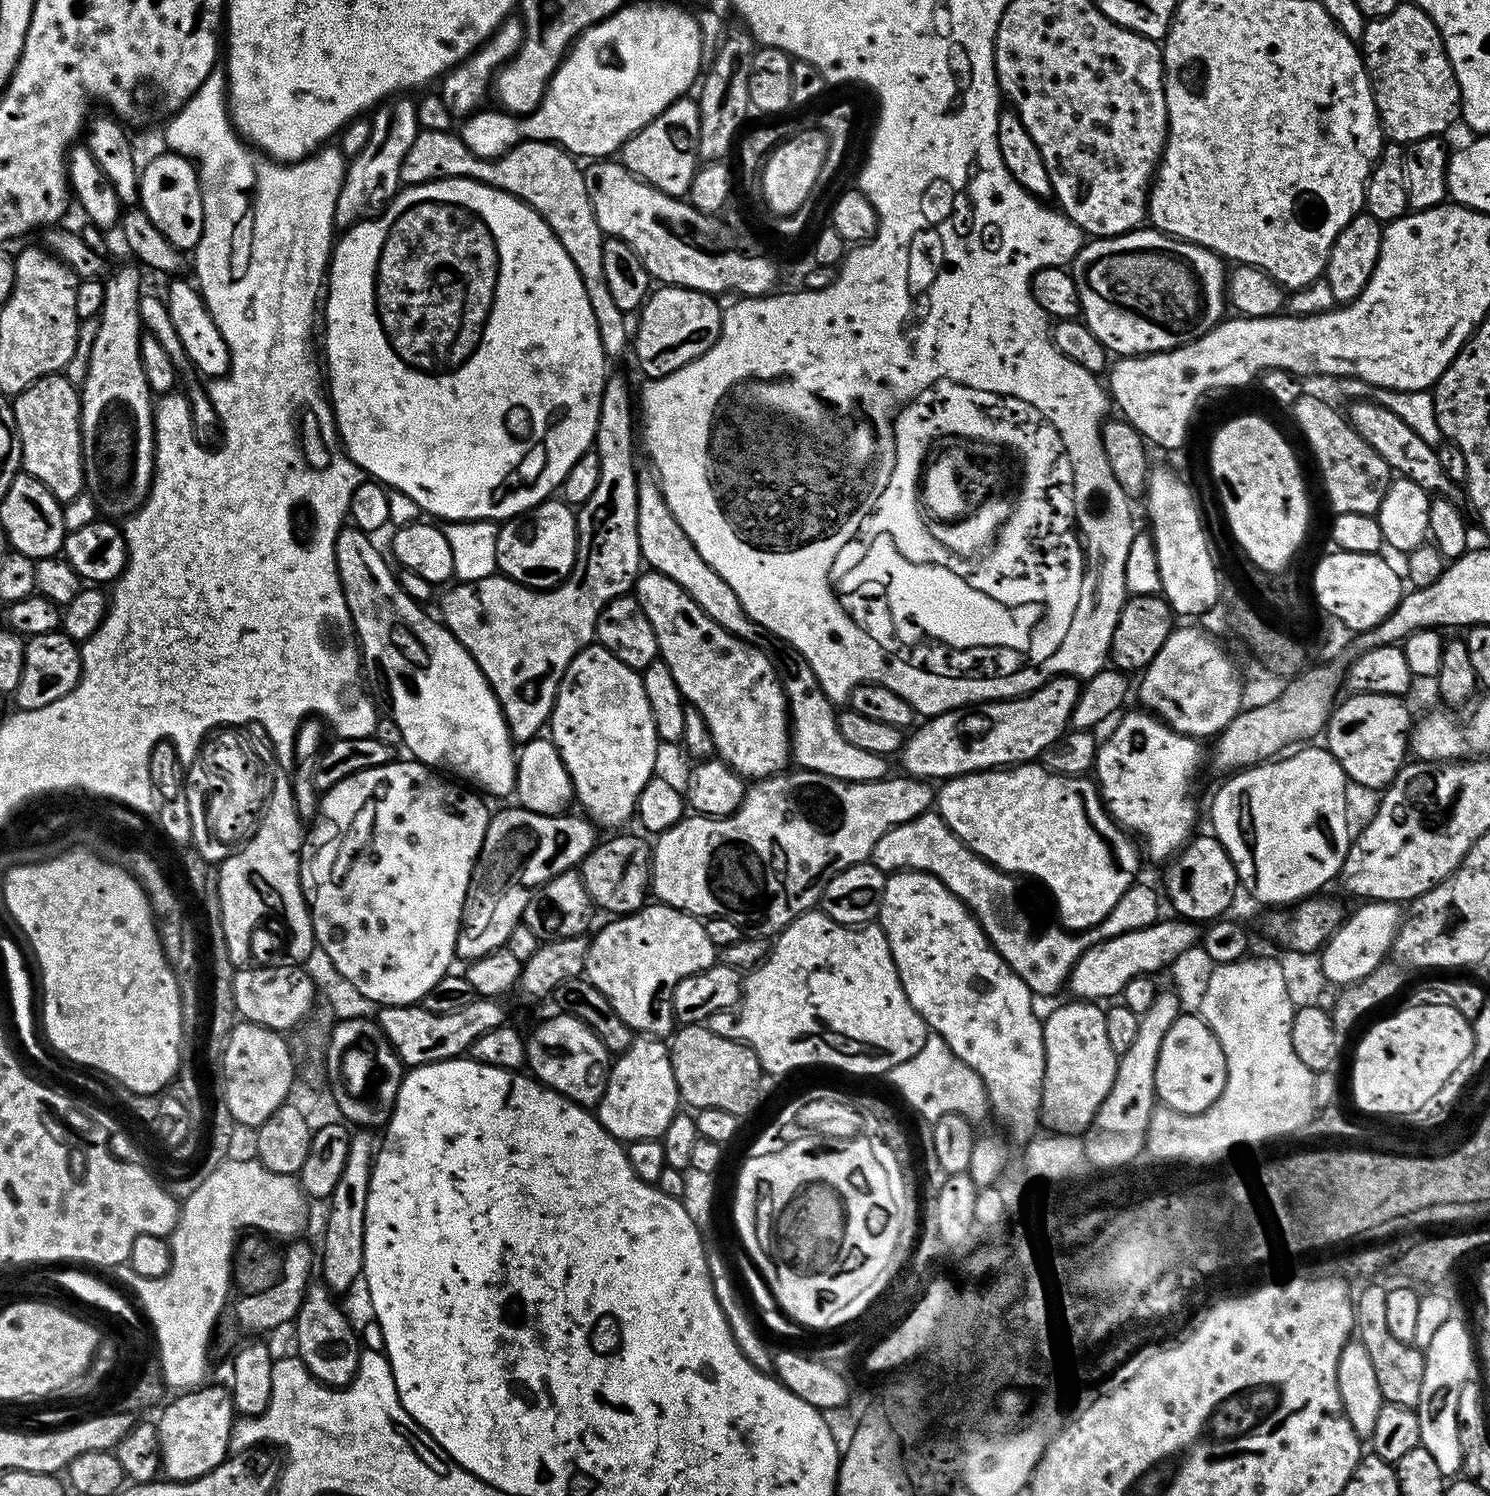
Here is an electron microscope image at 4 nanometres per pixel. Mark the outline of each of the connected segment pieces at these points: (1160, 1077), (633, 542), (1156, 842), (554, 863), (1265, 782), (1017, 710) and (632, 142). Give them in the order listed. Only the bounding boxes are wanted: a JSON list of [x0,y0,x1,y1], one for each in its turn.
[[1154,1014,1227,1115],[439,375,642,742],[1094,712,1201,862],[456,806,598,962],[1212,746,1350,906],[898,678,1078,782],[622,98,698,198]]

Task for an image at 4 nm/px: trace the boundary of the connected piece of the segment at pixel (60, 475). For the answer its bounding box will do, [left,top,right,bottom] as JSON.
[11,374,86,502]

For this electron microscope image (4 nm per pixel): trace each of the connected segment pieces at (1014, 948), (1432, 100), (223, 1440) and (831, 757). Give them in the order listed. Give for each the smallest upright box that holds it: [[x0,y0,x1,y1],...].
[[870,810,1085,997],[1360,2,1461,146],[156,1384,236,1480],[774,646,889,781]]

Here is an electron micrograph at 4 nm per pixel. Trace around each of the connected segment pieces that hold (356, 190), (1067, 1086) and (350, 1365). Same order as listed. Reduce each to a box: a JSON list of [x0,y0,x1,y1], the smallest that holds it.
[[335,98,421,230],[1040,1002,1118,1134],[295,1282,362,1388]]

